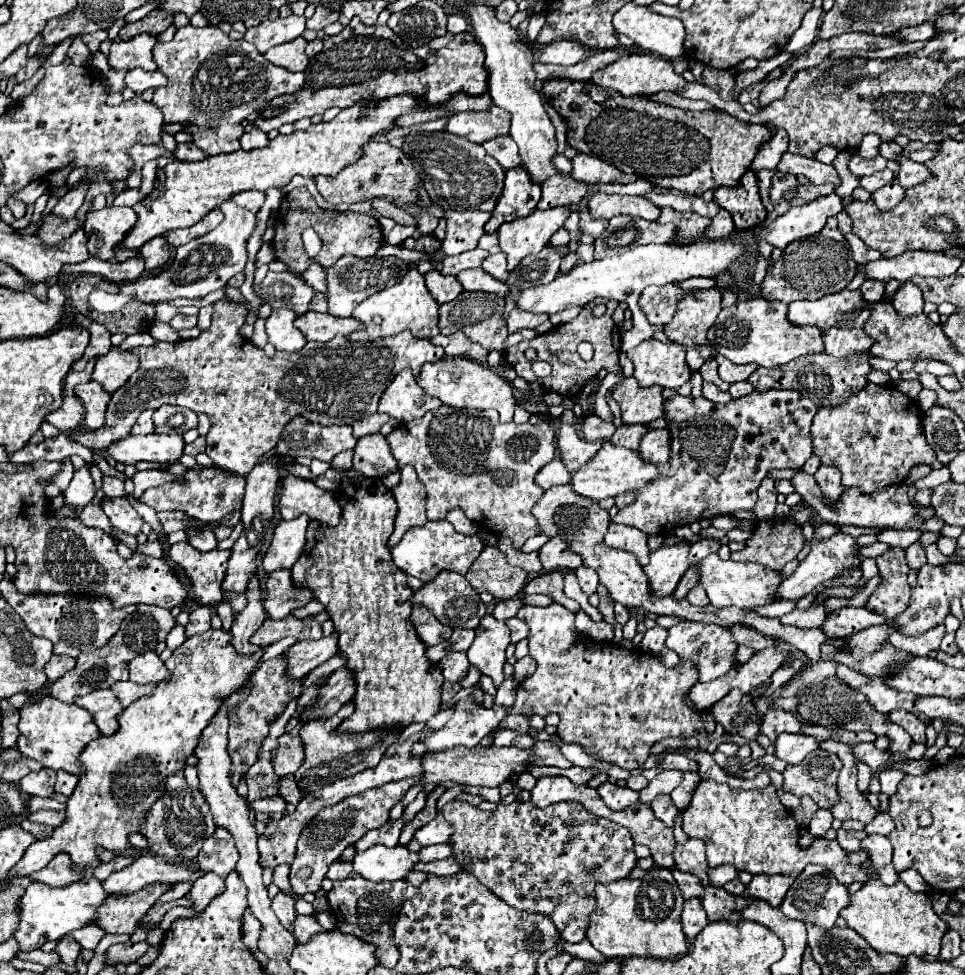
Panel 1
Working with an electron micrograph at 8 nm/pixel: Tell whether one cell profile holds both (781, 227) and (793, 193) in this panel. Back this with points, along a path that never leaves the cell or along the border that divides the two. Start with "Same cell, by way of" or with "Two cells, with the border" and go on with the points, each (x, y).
Two cells, with the border (779, 215), (784, 215), (790, 208), (809, 204), (810, 202), (817, 200), (820, 196), (827, 196), (828, 194), (834, 192)

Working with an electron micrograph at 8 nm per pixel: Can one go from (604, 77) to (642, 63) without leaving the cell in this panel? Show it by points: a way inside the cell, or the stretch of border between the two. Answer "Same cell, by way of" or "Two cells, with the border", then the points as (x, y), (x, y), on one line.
Same cell, by way of (616, 71)

